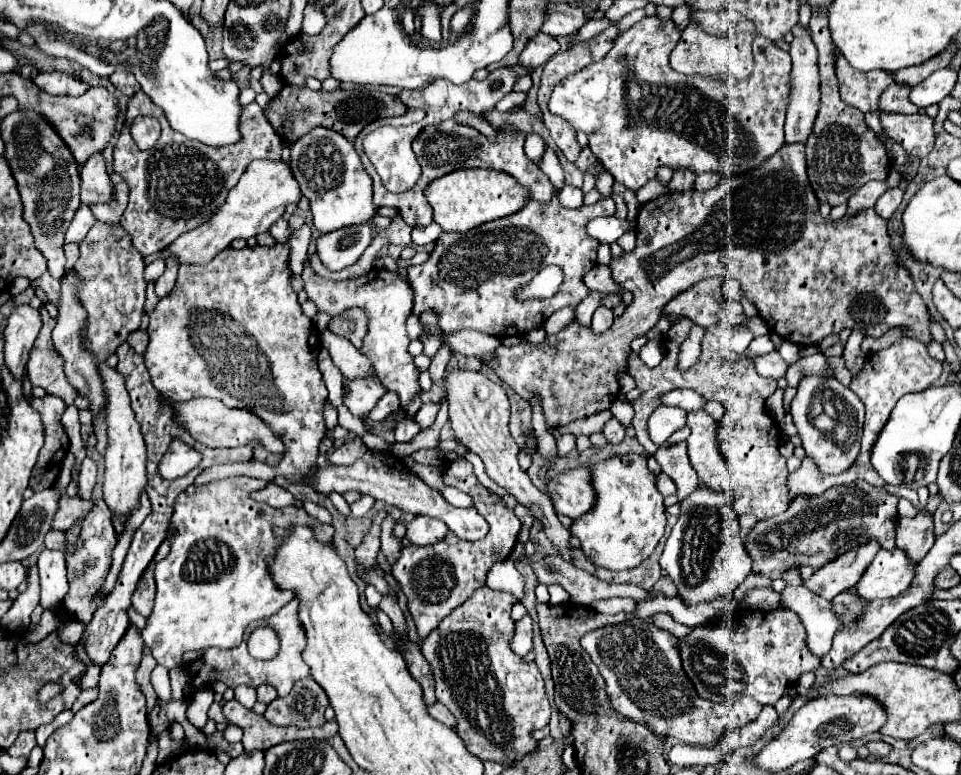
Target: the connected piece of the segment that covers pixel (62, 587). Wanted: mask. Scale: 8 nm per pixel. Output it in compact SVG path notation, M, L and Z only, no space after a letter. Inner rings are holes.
M43 549L39 553L37 567L39 567L39 583L41 583L41 605L45 607L45 611L55 611L69 589L63 553Z

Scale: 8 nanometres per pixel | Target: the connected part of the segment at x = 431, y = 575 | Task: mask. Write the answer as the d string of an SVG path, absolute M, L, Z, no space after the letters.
M459 459L447 467L445 485L457 487L473 497L475 509L489 523L489 533L481 541L467 543L467 541L457 539L449 531L445 541L441 541L437 545L403 547L399 561L391 567L391 573L399 581L401 591L407 597L407 607L413 617L419 639L425 639L439 625L439 621L445 615L449 615L457 605L467 601L473 595L473 591L477 591L479 587L485 585L489 567L497 561L507 559L507 555L511 553L511 549L517 541L517 533L521 529L521 521L515 517L515 513L509 511L495 493L491 493L477 481L471 463L467 463L465 459Z

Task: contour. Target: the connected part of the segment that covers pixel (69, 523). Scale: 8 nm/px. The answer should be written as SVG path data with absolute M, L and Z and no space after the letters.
M77 495L75 497L61 497L59 501L59 511L55 515L53 521L53 529L71 529L75 521L87 517L87 513L91 513L91 507L95 507L95 501L83 501Z

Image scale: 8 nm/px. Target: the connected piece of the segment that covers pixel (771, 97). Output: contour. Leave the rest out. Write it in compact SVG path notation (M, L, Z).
M657 15L645 17L639 23L635 23L631 29L619 33L619 37L615 39L613 49L603 57L603 61L591 63L591 65L587 65L587 69L581 69L579 73L573 73L571 77L565 77L559 85L555 85L555 89L551 93L551 101L549 101L551 113L565 117L577 131L587 133L589 147L591 147L593 155L607 167L607 171L615 177L615 181L623 183L625 187L629 187L633 191L637 191L649 179L653 179L659 165L687 167L687 169L693 169L695 173L721 171L725 177L731 177L731 175L739 175L739 173L745 173L747 169L753 169L753 167L761 165L763 159L773 155L783 145L783 123L785 123L785 107L787 107L787 95L789 95L789 73L791 73L791 57L789 57L787 51L779 49L773 41L767 41L767 37L757 35L755 41L753 41L755 69L753 69L751 77L747 81L743 81L743 83L737 83L737 85L719 85L715 81L705 81L705 79L699 79L699 77L685 77L681 73L675 73L671 69L671 65L669 65L669 53L673 51L673 47L675 47L673 19L661 19Z

